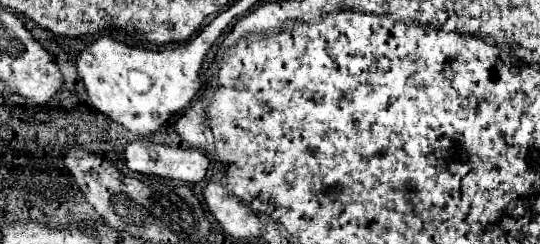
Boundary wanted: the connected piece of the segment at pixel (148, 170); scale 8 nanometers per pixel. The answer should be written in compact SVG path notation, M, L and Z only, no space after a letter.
M136 140L130 142L124 150L126 156L126 166L130 172L136 174L144 174L144 176L162 176L162 178L170 178L170 180L182 180L182 182L202 182L206 178L208 172L208 158L196 150L196 148L172 148L172 146L162 146L162 144L154 144L150 140Z

